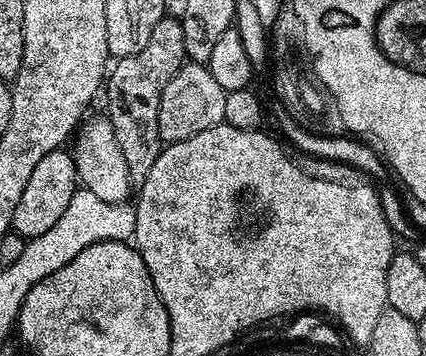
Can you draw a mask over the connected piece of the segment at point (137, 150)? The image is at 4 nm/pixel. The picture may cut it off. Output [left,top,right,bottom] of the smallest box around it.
[106,16,186,184]

